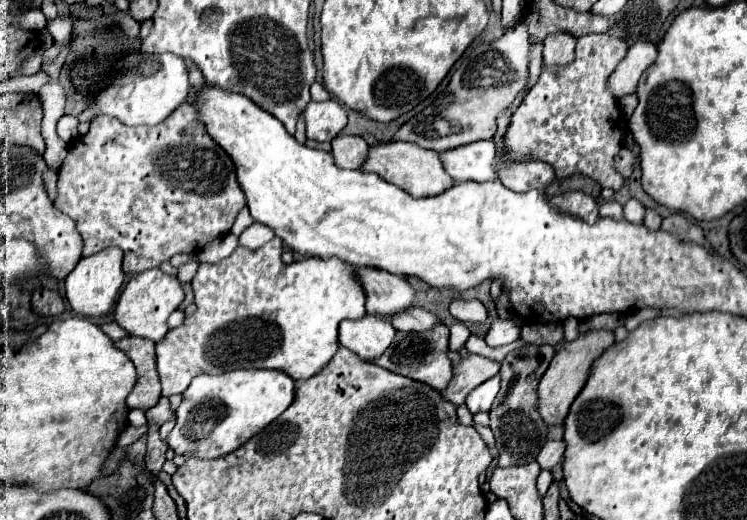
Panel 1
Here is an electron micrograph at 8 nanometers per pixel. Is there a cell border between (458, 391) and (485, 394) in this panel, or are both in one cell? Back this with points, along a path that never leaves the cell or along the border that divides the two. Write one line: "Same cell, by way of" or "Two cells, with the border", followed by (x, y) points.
Two cells, with the border (465, 405), (467, 396), (469, 396), (469, 394), (475, 388), (477, 388), (478, 385), (484, 384), (487, 380), (493, 379), (493, 376), (500, 374)

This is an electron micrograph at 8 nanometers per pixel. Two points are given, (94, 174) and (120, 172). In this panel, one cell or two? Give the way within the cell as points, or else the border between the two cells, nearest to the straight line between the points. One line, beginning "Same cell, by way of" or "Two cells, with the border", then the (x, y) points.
Same cell, by way of (109, 179)

